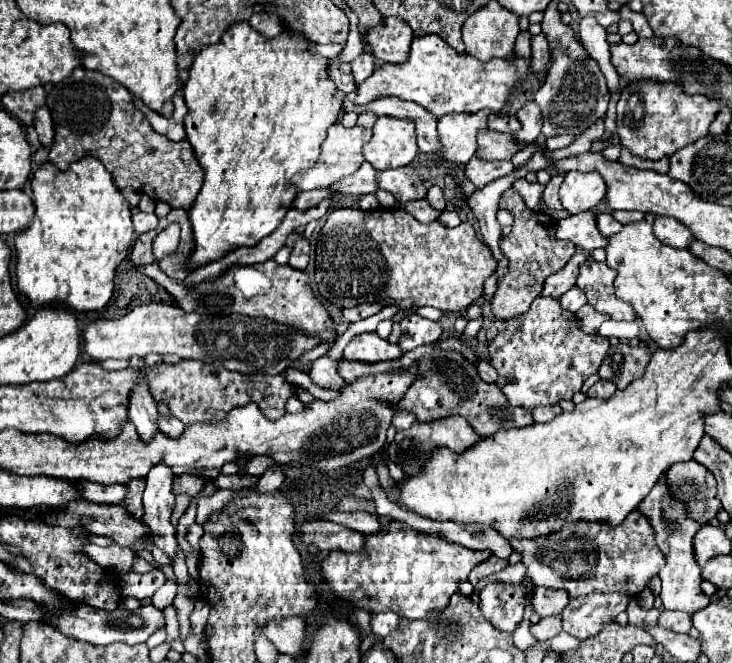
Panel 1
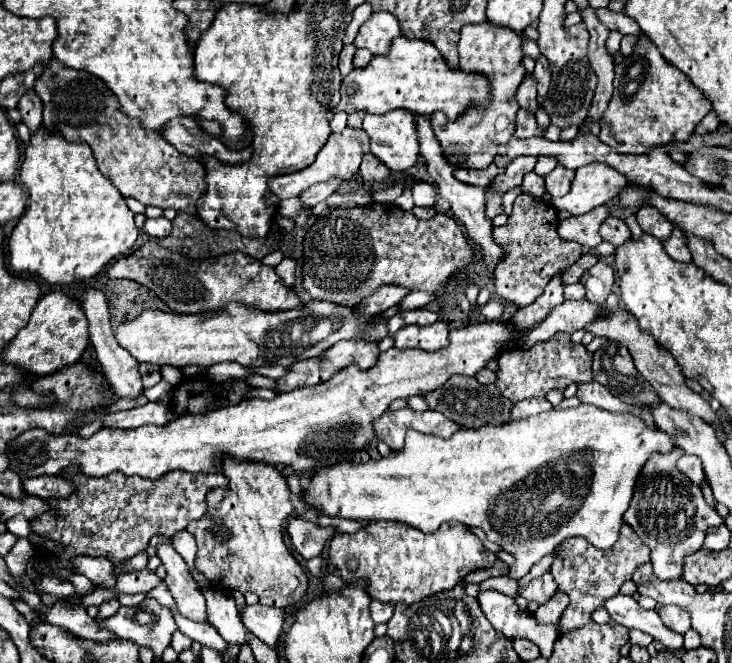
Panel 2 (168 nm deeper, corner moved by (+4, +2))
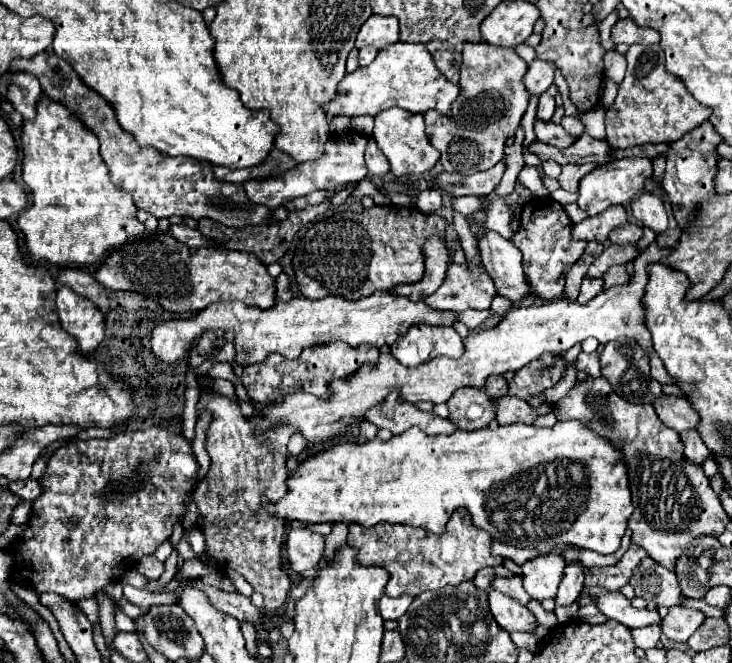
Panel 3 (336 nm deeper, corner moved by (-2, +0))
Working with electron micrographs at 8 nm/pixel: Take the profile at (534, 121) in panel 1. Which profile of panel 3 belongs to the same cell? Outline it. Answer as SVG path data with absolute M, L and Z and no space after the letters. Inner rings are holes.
M536 58L524 76L524 84L528 92L534 96L540 96L552 86L552 82L554 82L554 66L550 62Z

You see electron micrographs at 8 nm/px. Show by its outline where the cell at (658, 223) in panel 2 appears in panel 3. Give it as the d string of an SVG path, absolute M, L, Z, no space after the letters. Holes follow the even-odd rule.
M640 194L632 200L630 204L632 216L646 228L654 230L656 234L664 234L668 228L668 218L666 218L666 208L664 202L660 200L658 194Z

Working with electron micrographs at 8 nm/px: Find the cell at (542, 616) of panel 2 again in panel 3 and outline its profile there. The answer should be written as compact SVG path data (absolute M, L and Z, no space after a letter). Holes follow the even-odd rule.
M566 566L564 568L564 578L562 578L560 588L558 588L556 604L558 606L570 606L572 602L576 602L576 598L582 592L582 586L584 586L582 566Z

